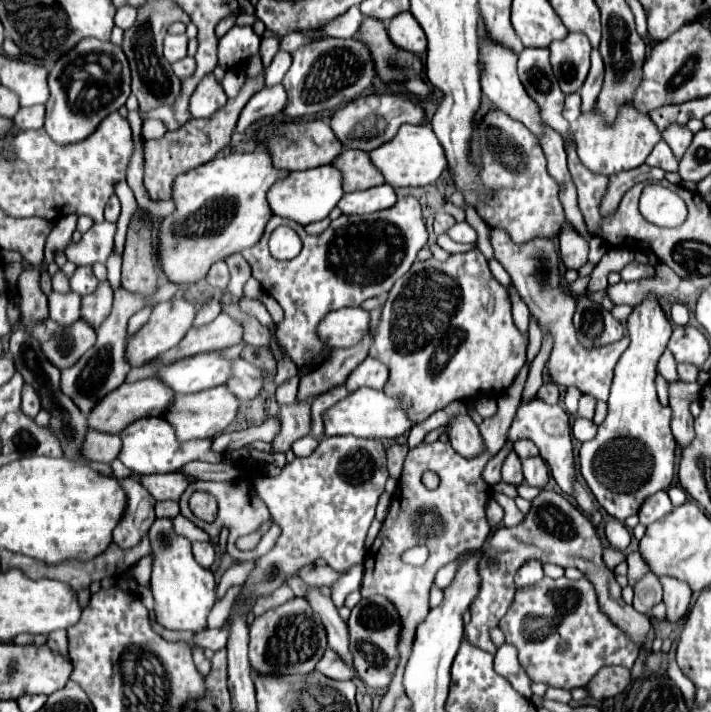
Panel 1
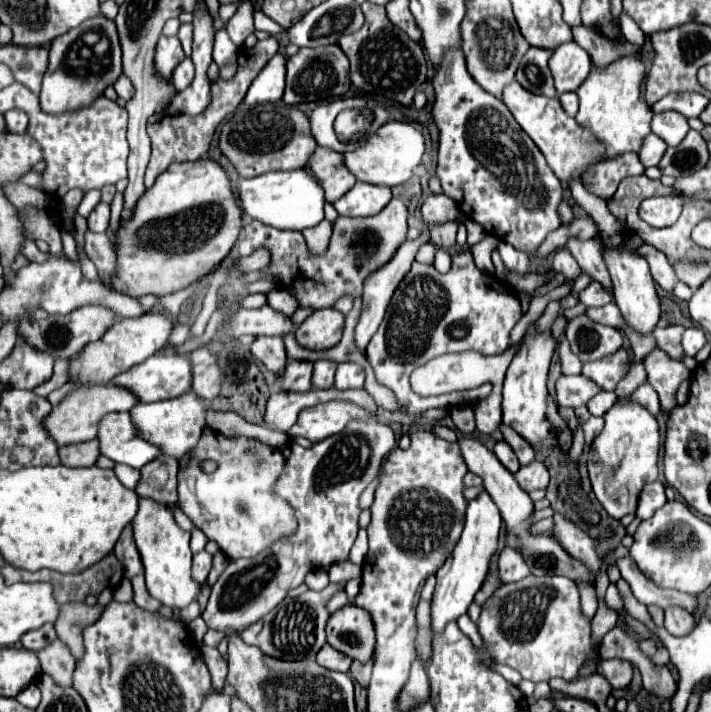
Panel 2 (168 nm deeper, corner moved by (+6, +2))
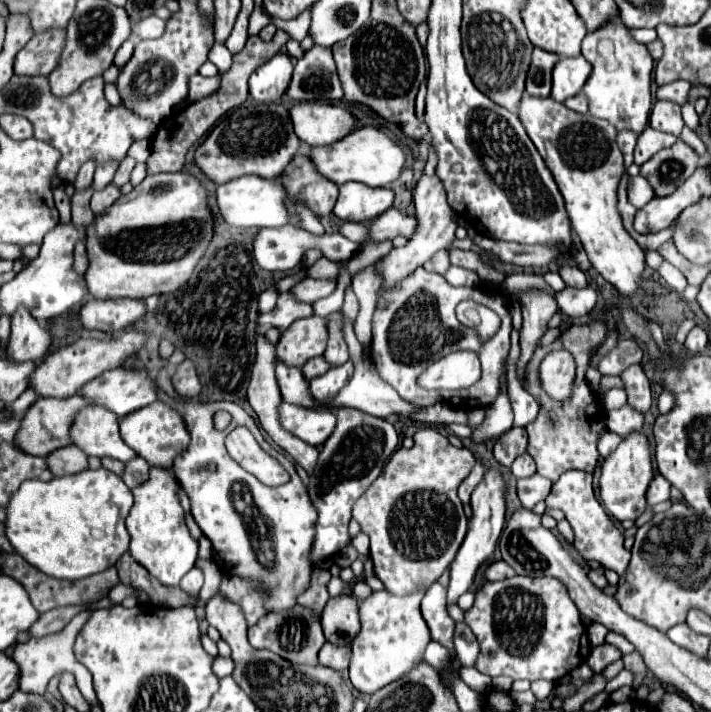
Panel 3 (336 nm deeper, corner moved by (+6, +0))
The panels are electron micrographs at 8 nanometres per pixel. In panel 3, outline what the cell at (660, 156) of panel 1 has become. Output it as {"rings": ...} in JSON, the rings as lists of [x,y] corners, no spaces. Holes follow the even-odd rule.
{"rings":[[[647,126],[647,130],[641,132],[639,136],[639,142],[637,142],[637,148],[635,148],[635,164],[641,166],[643,162],[647,162],[651,156],[655,156],[659,150],[675,144],[675,136],[671,134],[663,134],[663,132],[657,132],[653,130],[651,126]]]}

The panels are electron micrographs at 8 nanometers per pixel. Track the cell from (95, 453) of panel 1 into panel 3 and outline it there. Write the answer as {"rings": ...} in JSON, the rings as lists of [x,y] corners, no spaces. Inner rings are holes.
{"rings":[[[65,446],[61,450],[53,450],[53,454],[47,454],[45,462],[49,464],[53,476],[77,474],[87,468],[87,454],[77,446]]]}

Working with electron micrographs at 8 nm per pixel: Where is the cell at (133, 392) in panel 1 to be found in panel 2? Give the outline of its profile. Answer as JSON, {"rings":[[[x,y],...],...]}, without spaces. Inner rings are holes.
{"rings":[[[115,384],[83,386],[71,392],[59,406],[51,410],[51,414],[45,418],[45,428],[49,430],[49,434],[55,438],[59,446],[87,442],[97,438],[97,424],[101,422],[101,416],[109,412],[129,412],[137,404],[139,404],[137,396],[123,386],[115,386]]]}

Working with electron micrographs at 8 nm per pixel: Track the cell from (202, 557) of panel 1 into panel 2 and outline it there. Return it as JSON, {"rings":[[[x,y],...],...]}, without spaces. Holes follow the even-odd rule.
{"rings":[[[205,550],[199,554],[193,554],[193,578],[199,584],[203,584],[207,580],[209,568],[211,568],[211,554],[207,554]]]}

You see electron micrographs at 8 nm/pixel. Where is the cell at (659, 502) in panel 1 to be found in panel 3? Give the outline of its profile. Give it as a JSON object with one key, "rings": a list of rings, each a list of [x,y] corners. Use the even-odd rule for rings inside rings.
{"rings":[[[657,474],[657,476],[653,478],[653,482],[649,484],[647,504],[649,504],[649,506],[655,506],[655,504],[659,504],[659,502],[669,500],[669,488],[671,488],[671,484],[669,484],[661,474]]]}

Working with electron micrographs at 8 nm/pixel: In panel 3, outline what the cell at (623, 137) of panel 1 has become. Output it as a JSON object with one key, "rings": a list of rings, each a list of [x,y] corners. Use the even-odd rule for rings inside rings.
{"rings":[[[615,14],[605,22],[605,26],[597,28],[595,32],[589,32],[583,38],[583,56],[587,62],[593,66],[593,74],[587,80],[583,94],[589,98],[589,114],[609,120],[617,130],[633,130],[633,132],[643,132],[649,124],[649,112],[651,112],[651,72],[653,72],[653,58],[647,50],[645,44],[637,42],[631,34],[629,28],[623,26],[621,16]]]}

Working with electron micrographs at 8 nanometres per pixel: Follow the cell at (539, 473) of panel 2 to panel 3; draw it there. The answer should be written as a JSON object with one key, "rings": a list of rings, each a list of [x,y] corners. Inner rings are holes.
{"rings":[[[539,474],[531,476],[531,478],[523,478],[523,480],[517,480],[517,496],[521,500],[521,504],[525,508],[533,508],[537,502],[545,500],[551,492],[551,482],[541,478]]]}

